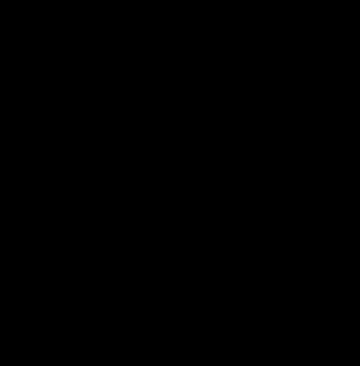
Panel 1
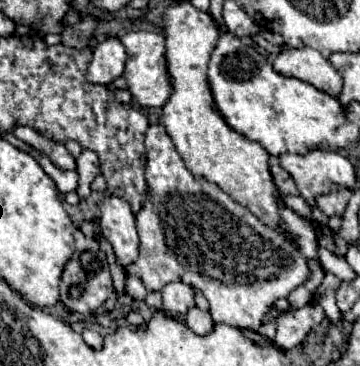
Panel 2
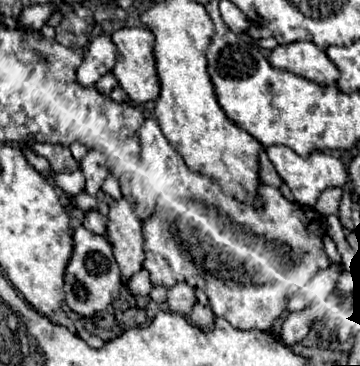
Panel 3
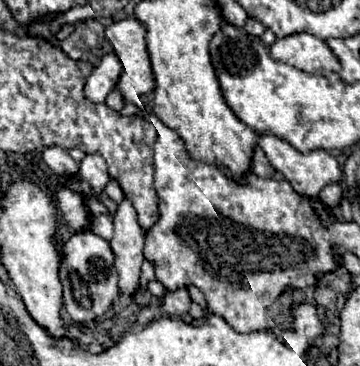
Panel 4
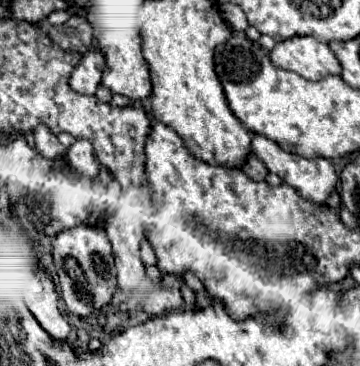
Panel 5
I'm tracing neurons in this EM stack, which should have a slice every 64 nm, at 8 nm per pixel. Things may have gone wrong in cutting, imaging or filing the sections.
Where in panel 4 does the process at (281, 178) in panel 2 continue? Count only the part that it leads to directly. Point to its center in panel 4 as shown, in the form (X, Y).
(261, 167)

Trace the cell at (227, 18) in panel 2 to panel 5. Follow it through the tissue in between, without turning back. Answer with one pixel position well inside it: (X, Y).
(235, 17)

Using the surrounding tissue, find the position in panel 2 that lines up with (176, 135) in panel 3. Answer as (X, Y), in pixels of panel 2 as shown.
(181, 138)

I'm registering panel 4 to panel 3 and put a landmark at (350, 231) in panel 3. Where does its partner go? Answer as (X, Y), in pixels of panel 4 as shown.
(349, 225)

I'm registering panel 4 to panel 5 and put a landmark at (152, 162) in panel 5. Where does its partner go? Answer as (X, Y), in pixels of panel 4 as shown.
(163, 173)

